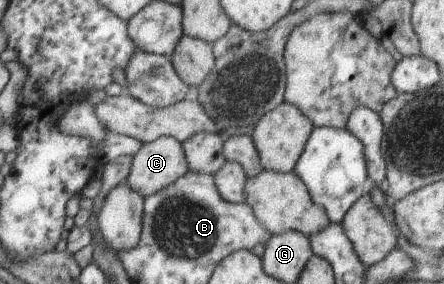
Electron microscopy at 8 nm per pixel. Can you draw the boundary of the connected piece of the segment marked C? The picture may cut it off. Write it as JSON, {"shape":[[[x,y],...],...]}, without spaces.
{"shape":[[[162,136],[137,151],[126,182],[146,197],[176,183],[188,171],[190,163],[183,143]]]}

